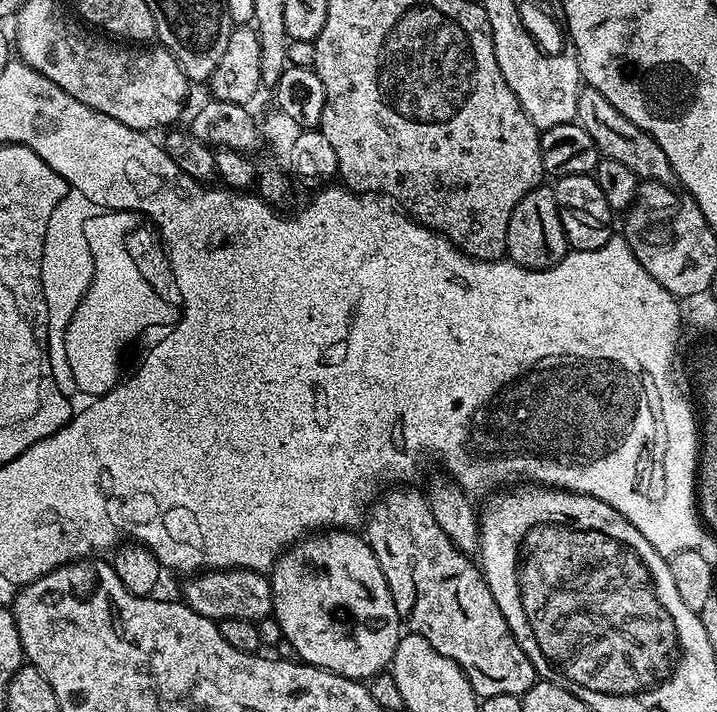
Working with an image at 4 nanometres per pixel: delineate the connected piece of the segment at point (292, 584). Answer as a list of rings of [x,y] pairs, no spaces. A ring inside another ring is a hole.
[[[324,530],[319,534],[309,534],[302,540],[297,540],[291,548],[286,549],[278,559],[276,564],[270,569],[270,579],[272,582],[272,611],[278,625],[282,628],[283,639],[298,650],[302,661],[305,664],[313,664],[315,668],[321,668],[327,672],[333,672],[339,676],[345,676],[351,680],[367,682],[379,672],[385,671],[391,665],[394,658],[394,650],[398,650],[398,642],[402,635],[402,621],[398,610],[394,606],[394,598],[386,578],[382,574],[382,566],[378,566],[378,558],[374,550],[368,545],[367,539],[363,535],[357,534],[352,530]]]

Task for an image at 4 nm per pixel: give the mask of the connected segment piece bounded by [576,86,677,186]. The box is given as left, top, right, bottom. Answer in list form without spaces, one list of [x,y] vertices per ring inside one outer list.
[[[587,86],[581,87],[578,94],[576,120],[584,127],[586,134],[590,134],[590,138],[594,138],[594,146],[598,146],[601,157],[614,162],[622,162],[622,166],[634,170],[634,174],[641,181],[669,186],[677,183],[674,170],[670,166],[670,158],[666,158],[666,150],[662,150],[662,146],[658,146],[658,142],[654,142],[654,138],[650,138],[650,134],[646,134],[641,128],[634,126],[634,122],[630,122],[630,118],[626,118],[626,114],[614,110],[614,106],[610,106],[610,101],[602,98],[602,94],[598,90]]]

